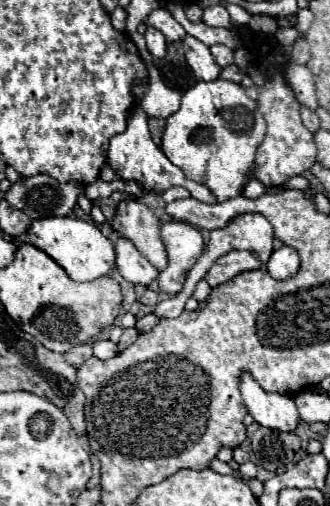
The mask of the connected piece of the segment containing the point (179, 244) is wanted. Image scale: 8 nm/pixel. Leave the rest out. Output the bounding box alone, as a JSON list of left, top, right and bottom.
[158,220,204,296]

